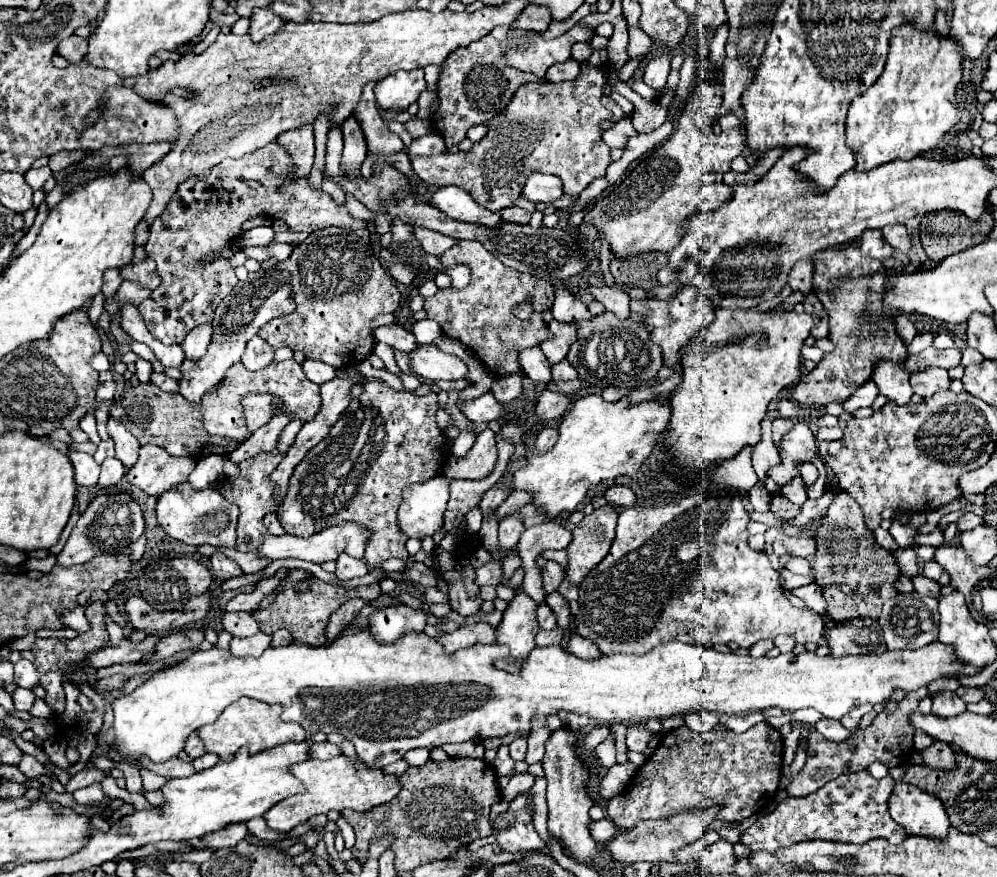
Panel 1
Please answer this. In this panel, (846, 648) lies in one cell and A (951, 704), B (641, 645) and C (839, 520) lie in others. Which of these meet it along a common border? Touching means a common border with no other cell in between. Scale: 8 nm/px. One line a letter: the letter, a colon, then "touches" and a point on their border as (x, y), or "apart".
A: apart
B: touches (823, 629)
C: touches (850, 618)

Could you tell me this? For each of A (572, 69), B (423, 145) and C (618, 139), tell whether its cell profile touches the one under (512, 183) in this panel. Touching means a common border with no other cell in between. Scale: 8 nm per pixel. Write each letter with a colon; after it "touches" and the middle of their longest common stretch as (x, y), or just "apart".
A: touches (568, 79)
B: touches (428, 155)
C: touches (604, 141)

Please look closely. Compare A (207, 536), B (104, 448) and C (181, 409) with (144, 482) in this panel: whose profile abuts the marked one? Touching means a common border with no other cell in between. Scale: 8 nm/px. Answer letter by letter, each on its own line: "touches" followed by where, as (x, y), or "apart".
A: touches (170, 488)
B: apart
C: touches (168, 452)

